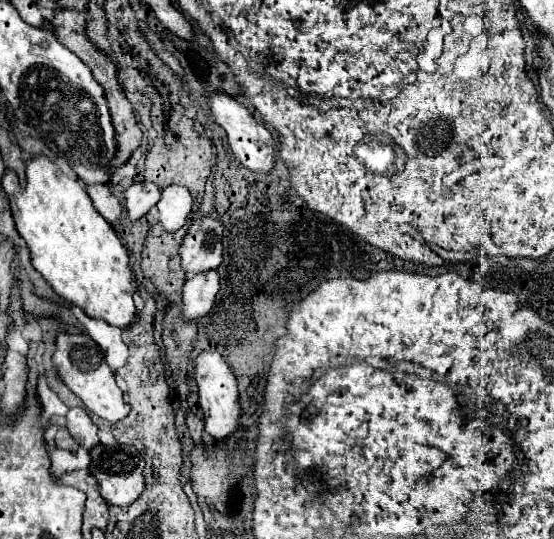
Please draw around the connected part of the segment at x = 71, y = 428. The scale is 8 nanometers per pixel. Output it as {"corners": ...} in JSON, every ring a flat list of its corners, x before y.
{"corners":[[70,408,66,414,66,428,70,436,86,450,98,444,98,428,82,408]]}

